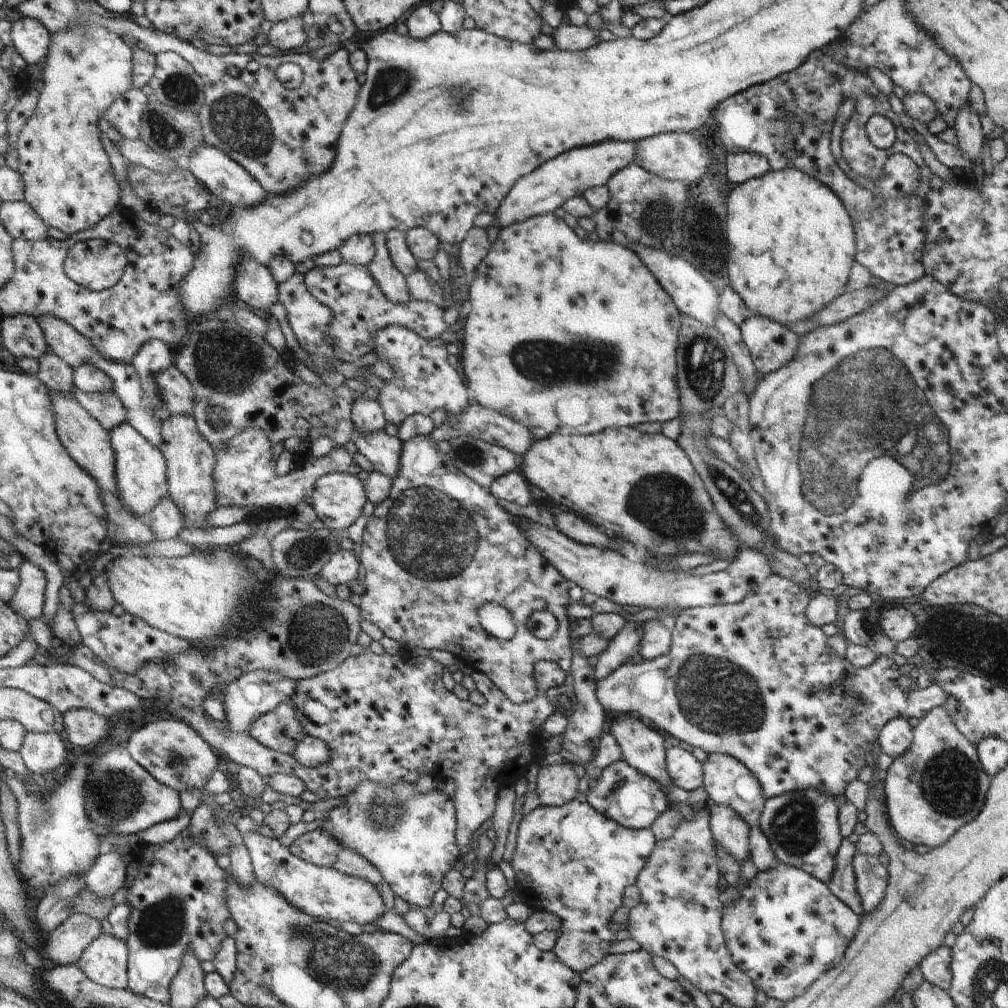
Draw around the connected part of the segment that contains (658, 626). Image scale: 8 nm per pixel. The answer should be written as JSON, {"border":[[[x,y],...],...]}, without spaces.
{"border":[[[647,620],[641,624],[641,634],[639,654],[643,660],[653,660],[669,652],[671,632],[661,624],[661,620]]]}

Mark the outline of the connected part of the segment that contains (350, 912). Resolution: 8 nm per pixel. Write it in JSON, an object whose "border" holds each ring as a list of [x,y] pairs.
{"border":[[[247,832],[243,834],[243,840],[253,856],[253,866],[257,872],[257,878],[265,884],[277,888],[289,900],[295,908],[301,908],[303,912],[315,916],[317,920],[325,922],[327,918],[335,918],[339,922],[357,922],[359,926],[373,928],[387,912],[385,900],[371,880],[355,878],[349,874],[343,874],[335,868],[323,868],[317,864],[309,864],[295,856],[291,848],[285,848],[277,838],[263,836],[261,832]]]}

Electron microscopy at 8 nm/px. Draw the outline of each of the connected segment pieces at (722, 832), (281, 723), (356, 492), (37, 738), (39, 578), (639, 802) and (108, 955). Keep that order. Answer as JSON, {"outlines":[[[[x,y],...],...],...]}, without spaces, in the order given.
{"outlines":[[[[709,806],[709,828],[711,828],[711,834],[713,834],[713,840],[715,844],[723,846],[723,850],[737,862],[745,862],[749,860],[749,826],[741,820],[741,816],[737,816],[737,812],[733,812],[731,808],[727,806]]],[[[291,702],[261,716],[251,726],[249,734],[263,746],[273,748],[275,752],[285,752],[287,756],[295,756],[299,744],[309,736],[297,718],[297,708]]],[[[329,474],[317,480],[311,506],[325,528],[345,532],[363,516],[363,506],[371,502],[365,482],[353,474]]],[[[29,732],[19,754],[35,776],[43,776],[53,772],[53,768],[61,768],[61,764],[69,760],[69,746],[71,740],[65,740],[65,736]]],[[[25,560],[19,572],[23,582],[9,604],[17,614],[25,616],[27,620],[41,620],[45,616],[45,604],[47,604],[45,570],[33,564],[33,560]]],[[[623,760],[609,764],[601,770],[597,784],[585,792],[585,802],[629,830],[649,830],[653,820],[657,820],[657,816],[661,816],[669,808],[669,802],[661,786],[655,784],[649,776],[625,764]]],[[[101,934],[79,958],[77,966],[97,984],[129,990],[129,944],[113,934]]]]}

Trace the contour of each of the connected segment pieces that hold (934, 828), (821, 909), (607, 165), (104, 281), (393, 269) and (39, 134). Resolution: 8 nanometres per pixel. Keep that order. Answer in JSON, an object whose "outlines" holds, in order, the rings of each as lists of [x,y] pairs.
{"outlines":[[[[943,706],[931,708],[913,728],[911,748],[885,770],[887,822],[897,838],[909,840],[917,850],[939,848],[961,824],[981,812],[989,782],[991,776],[981,766],[977,748],[955,728]]],[[[777,864],[771,870],[757,872],[755,878],[741,888],[741,892],[743,896],[731,908],[723,908],[721,914],[721,930],[725,944],[733,956],[733,962],[743,972],[747,972],[753,984],[761,988],[767,998],[781,1000],[783,1004],[797,996],[803,996],[803,992],[817,978],[821,978],[829,968],[835,968],[847,952],[849,942],[857,934],[861,918],[853,914],[837,896],[833,896],[827,884],[799,868]]],[[[607,140],[601,144],[591,144],[583,148],[573,148],[559,158],[551,160],[549,164],[543,164],[539,170],[533,174],[521,178],[509,196],[505,198],[505,204],[501,210],[495,214],[495,222],[501,228],[509,228],[513,224],[521,224],[523,220],[537,218],[537,216],[547,216],[547,214],[561,214],[561,206],[571,200],[571,198],[581,198],[585,190],[605,186],[611,176],[621,172],[625,166],[629,166],[635,160],[635,144],[637,142],[617,142],[617,140]]],[[[105,240],[77,242],[65,260],[65,272],[93,292],[105,292],[121,282],[129,258],[117,244]]],[[[373,234],[373,242],[375,242],[375,260],[369,264],[369,270],[373,272],[375,280],[381,284],[383,292],[389,296],[389,300],[393,300],[395,304],[409,304],[413,300],[413,294],[409,292],[409,284],[407,284],[407,276],[397,268],[397,264],[393,262],[389,244],[387,244],[387,234]]],[[[71,28],[53,36],[49,58],[45,60],[43,92],[39,96],[33,116],[25,122],[19,138],[19,168],[25,182],[25,202],[49,224],[49,228],[59,228],[67,236],[77,236],[79,232],[101,224],[109,214],[121,206],[121,188],[115,176],[115,168],[109,162],[109,154],[101,142],[101,122],[117,100],[121,100],[135,86],[135,50],[125,38],[111,32],[109,28]]]]}

